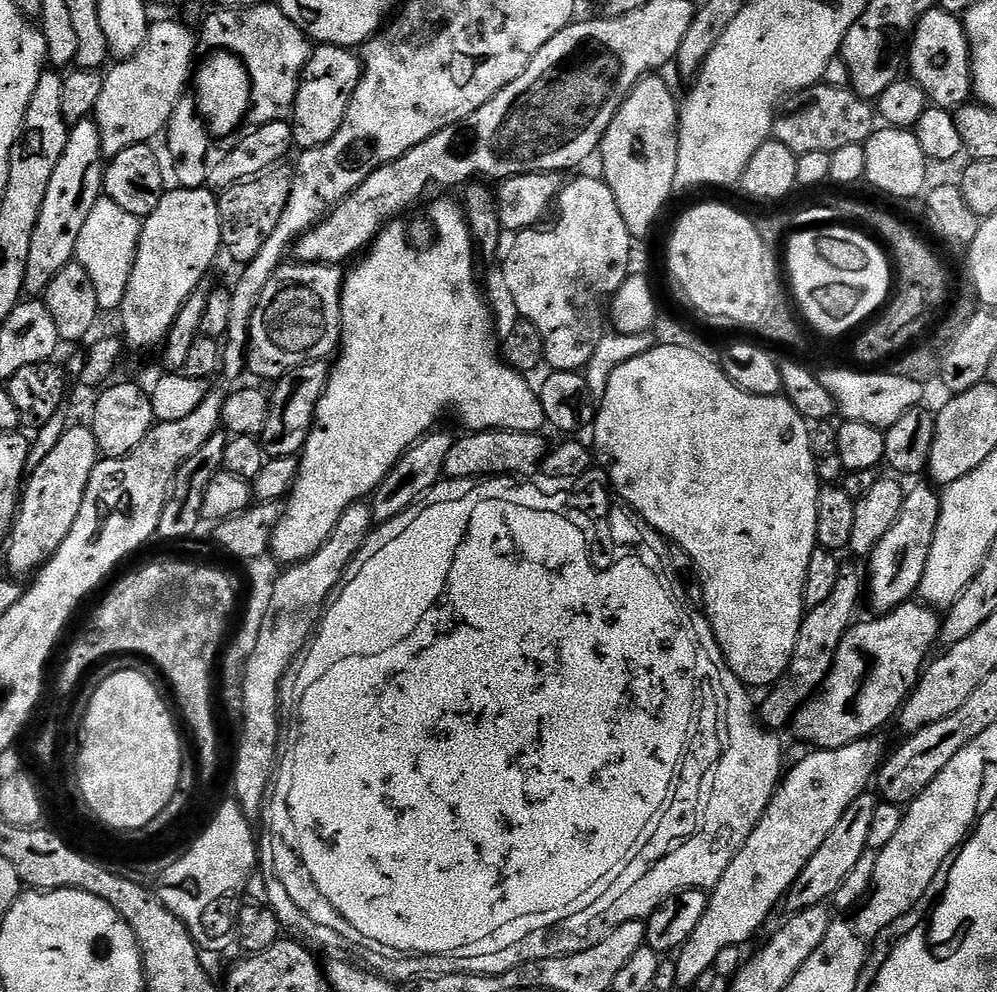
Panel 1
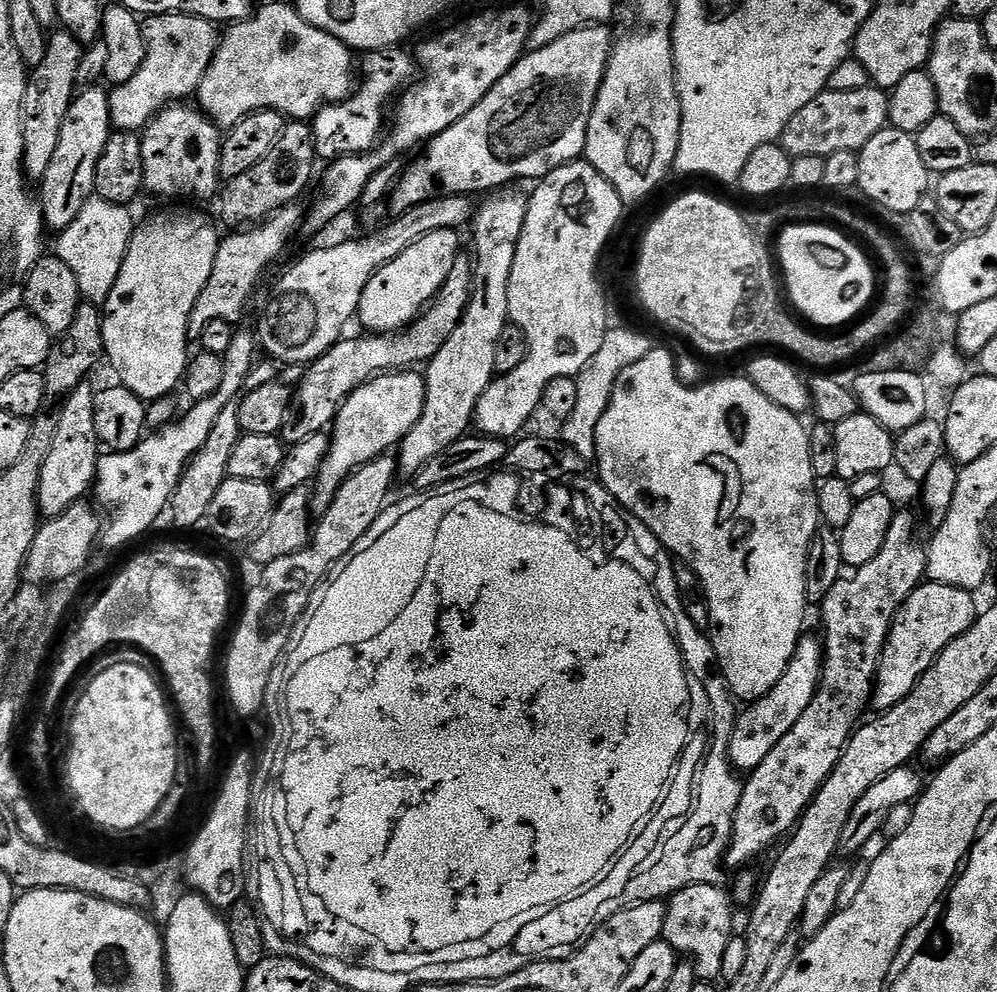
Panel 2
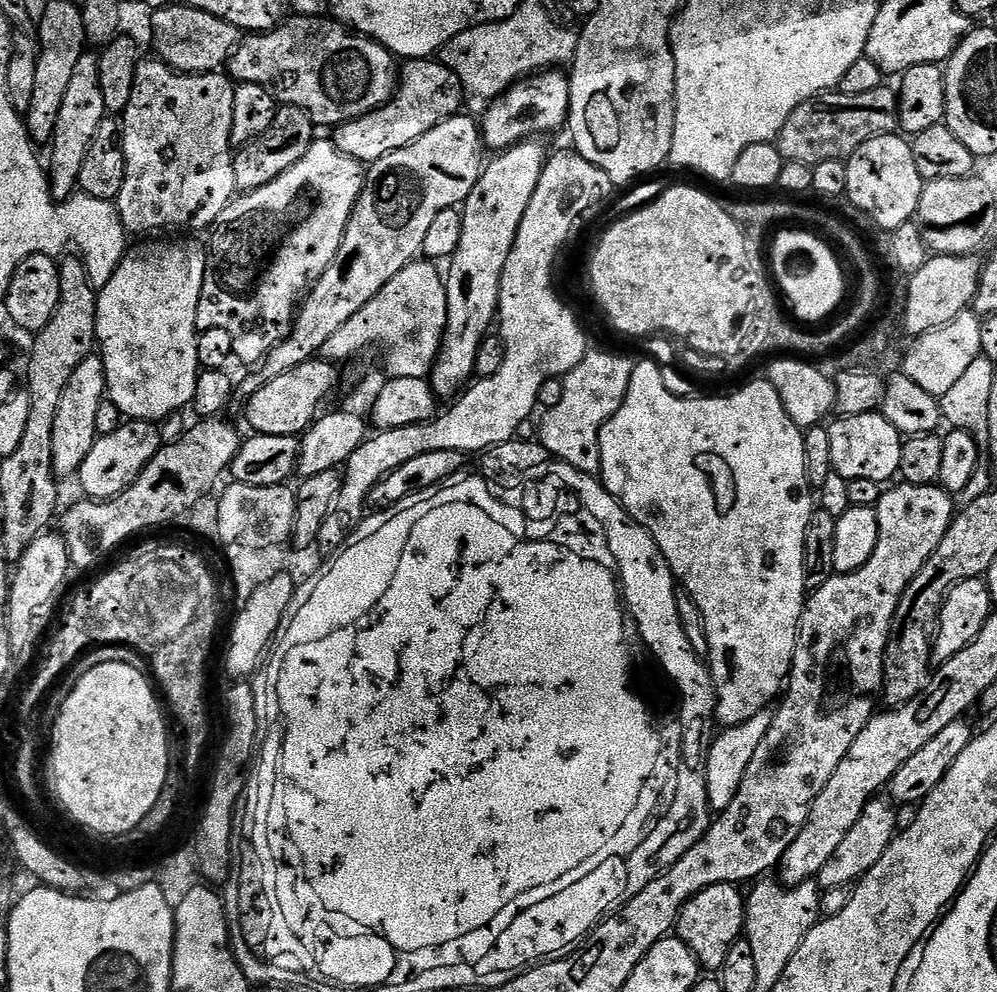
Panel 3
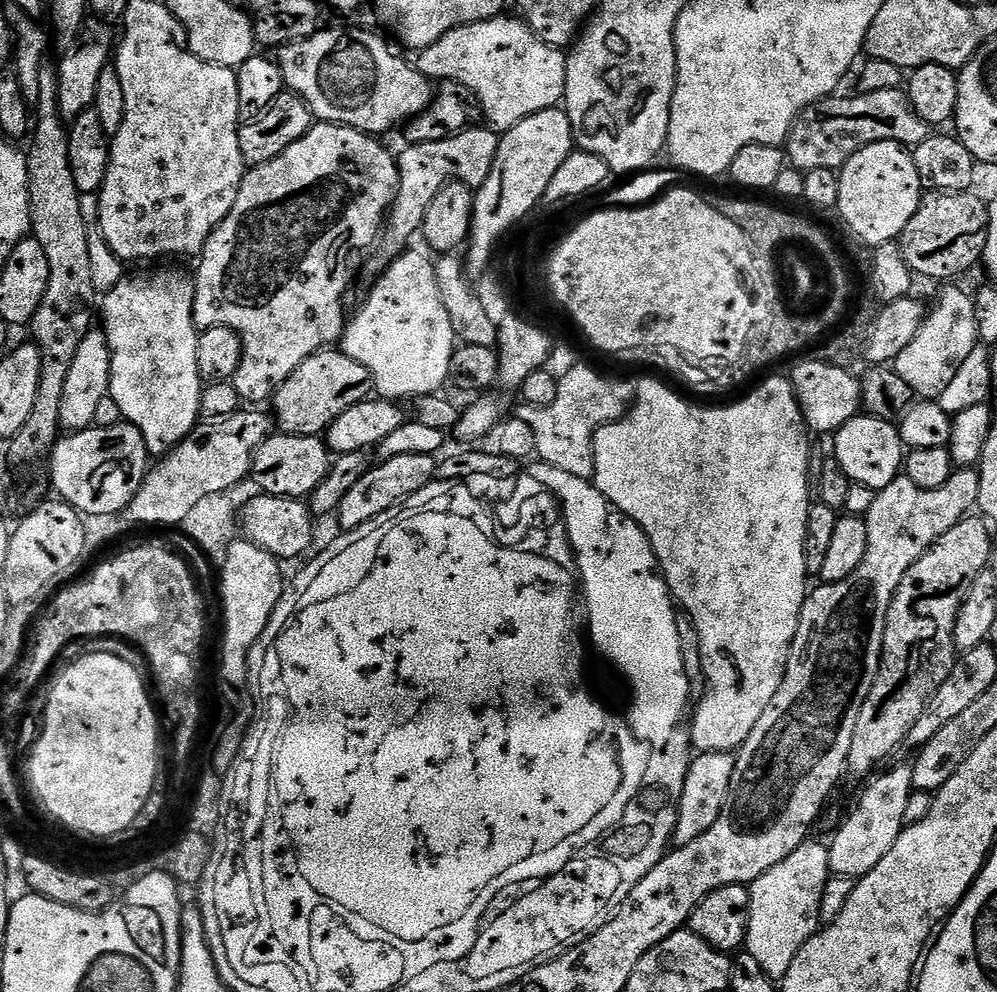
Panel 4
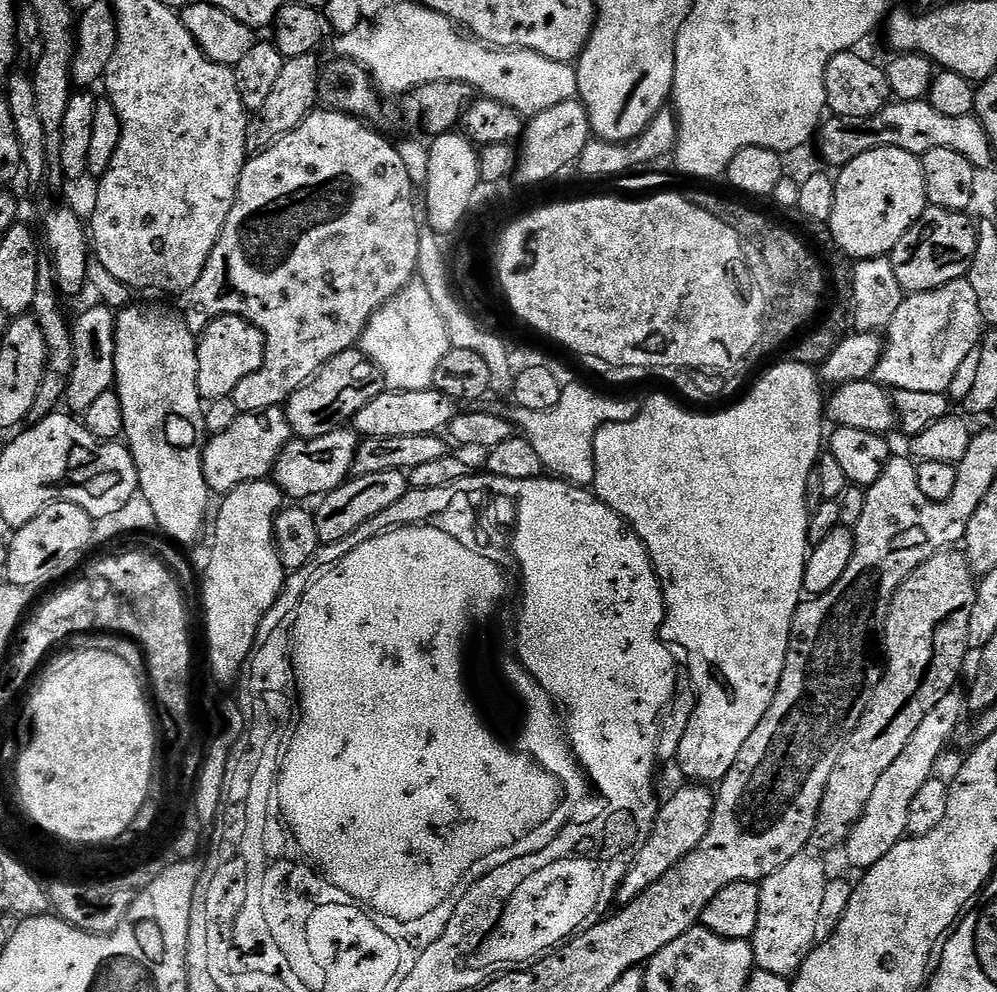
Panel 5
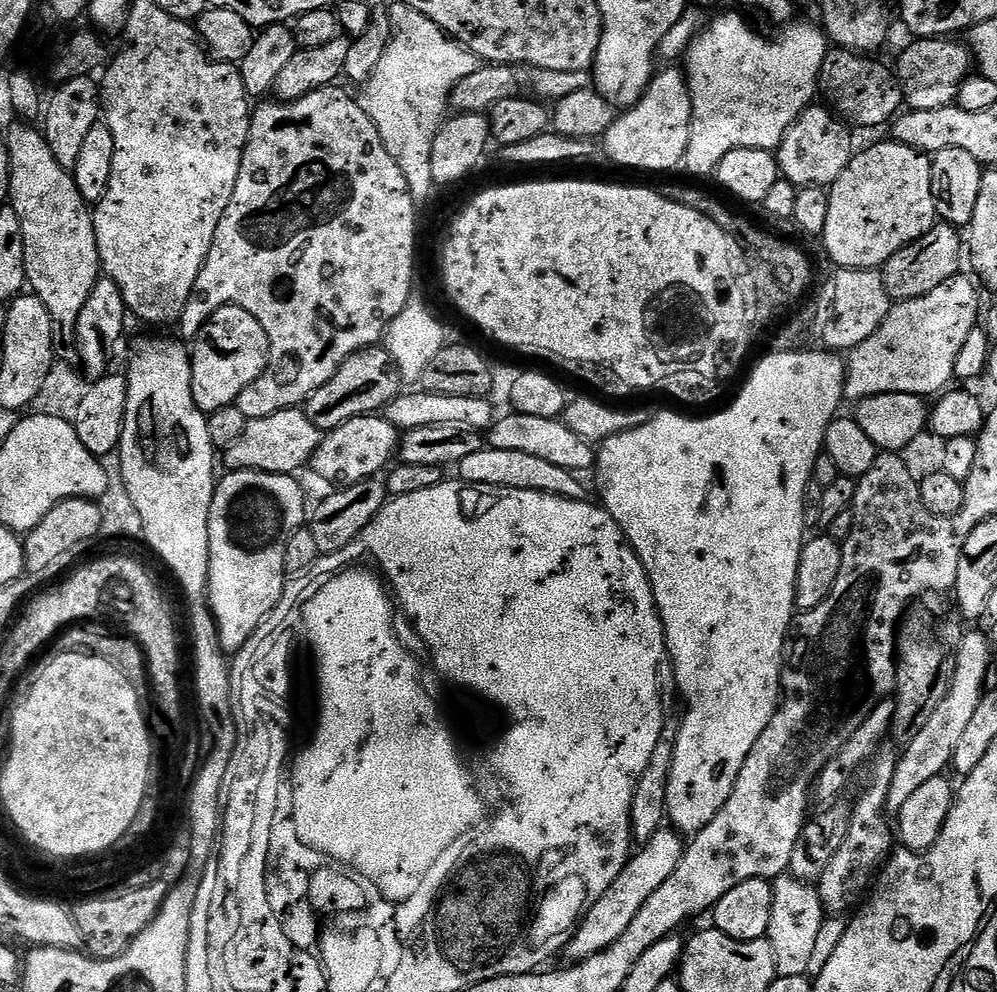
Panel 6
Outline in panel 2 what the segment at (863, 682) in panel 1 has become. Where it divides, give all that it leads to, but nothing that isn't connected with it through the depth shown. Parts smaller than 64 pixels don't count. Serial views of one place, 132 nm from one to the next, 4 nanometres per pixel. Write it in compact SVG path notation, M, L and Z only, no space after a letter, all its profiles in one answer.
M921 582L906 598L906 602L902 602L892 620L876 671L871 707L876 708L877 713L889 712L898 706L898 702L905 700L914 686L918 686L922 674L926 674L926 670L930 670L930 666L936 662L938 654L942 654L942 650L946 650L954 638L970 630L978 615L976 598L973 593L958 586Z

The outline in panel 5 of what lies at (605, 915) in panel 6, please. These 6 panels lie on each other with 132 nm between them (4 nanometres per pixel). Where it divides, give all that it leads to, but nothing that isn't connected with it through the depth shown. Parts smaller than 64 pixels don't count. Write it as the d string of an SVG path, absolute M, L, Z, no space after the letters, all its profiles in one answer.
M696 782L685 783L685 788L680 788L667 801L666 799L661 803L660 813L656 816L655 830L646 842L646 846L638 854L638 858L632 864L630 870L627 872L626 878L620 884L617 892L617 901L621 905L628 904L638 894L642 894L646 889L649 889L654 882L658 882L662 875L668 873L670 869L678 864L688 853L692 853L697 848L698 843L702 842L702 838L706 836L712 821L712 812L716 808L716 798L713 789L708 786L701 786Z

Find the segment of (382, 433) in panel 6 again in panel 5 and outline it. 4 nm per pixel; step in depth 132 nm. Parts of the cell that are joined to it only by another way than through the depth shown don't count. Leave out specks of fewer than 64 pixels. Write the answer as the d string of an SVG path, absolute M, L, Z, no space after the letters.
M351 427L335 428L330 434L322 434L322 438L301 440L293 438L276 459L274 483L285 497L296 502L308 502L311 496L323 498L334 489L339 488L345 480L352 476L354 454L358 450L361 437Z

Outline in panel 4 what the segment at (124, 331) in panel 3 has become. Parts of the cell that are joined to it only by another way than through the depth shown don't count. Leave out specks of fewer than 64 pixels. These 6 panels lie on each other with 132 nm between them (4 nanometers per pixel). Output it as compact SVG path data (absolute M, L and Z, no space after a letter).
M160 268L141 276L125 275L104 300L102 331L108 335L112 351L110 394L118 402L121 417L142 432L145 445L153 457L163 458L176 448L201 419L200 394L202 381L198 370L198 342L200 337L194 322L194 294L196 281L176 268Z

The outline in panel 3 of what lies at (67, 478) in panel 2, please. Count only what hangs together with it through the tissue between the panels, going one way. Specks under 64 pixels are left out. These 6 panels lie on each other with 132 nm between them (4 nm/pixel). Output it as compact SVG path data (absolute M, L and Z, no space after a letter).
M99 354L88 356L78 365L78 370L70 374L70 382L66 382L66 390L58 401L58 414L54 418L54 435L50 450L52 451L52 470L57 477L75 477L80 471L86 456L93 450L98 439L96 420L98 406L106 399L108 383L106 382L106 366Z

